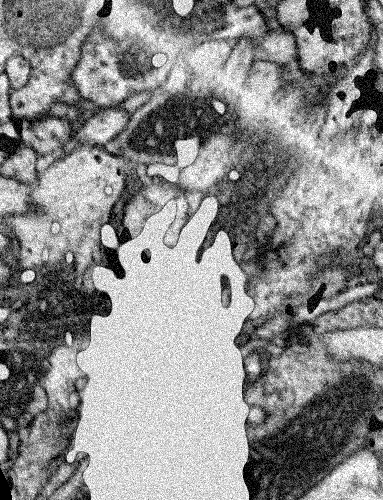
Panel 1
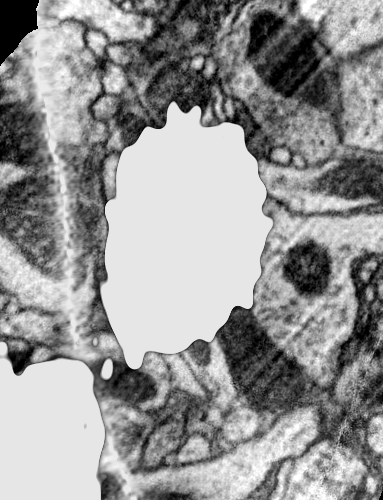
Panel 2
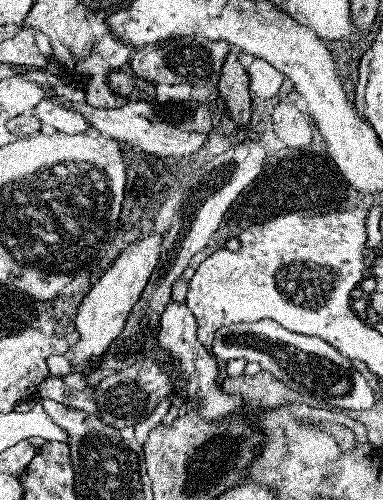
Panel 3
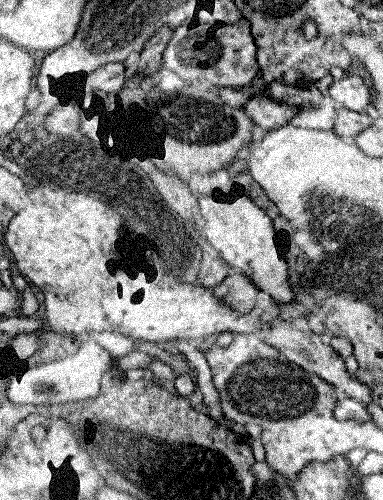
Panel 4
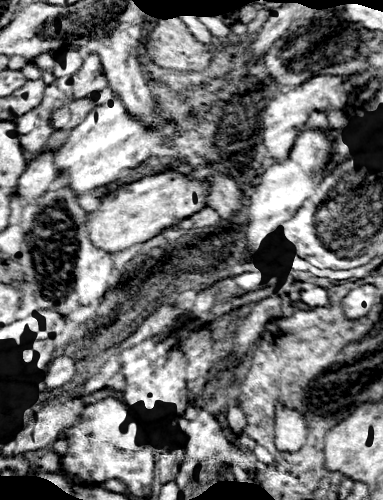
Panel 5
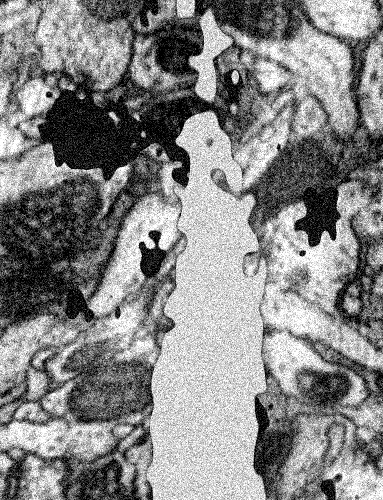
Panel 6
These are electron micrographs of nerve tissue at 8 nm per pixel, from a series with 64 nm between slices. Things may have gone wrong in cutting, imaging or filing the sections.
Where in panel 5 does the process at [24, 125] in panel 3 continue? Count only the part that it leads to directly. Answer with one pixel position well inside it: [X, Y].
[90, 75]

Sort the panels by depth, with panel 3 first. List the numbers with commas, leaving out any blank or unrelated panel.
3, 2, 6, 4, 1, 5

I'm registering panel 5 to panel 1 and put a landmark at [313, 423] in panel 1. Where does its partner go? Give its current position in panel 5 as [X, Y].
[366, 346]

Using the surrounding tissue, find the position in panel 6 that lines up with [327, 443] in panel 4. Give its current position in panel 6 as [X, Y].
[44, 443]

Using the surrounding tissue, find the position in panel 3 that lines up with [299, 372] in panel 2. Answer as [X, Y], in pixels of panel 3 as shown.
[338, 204]

